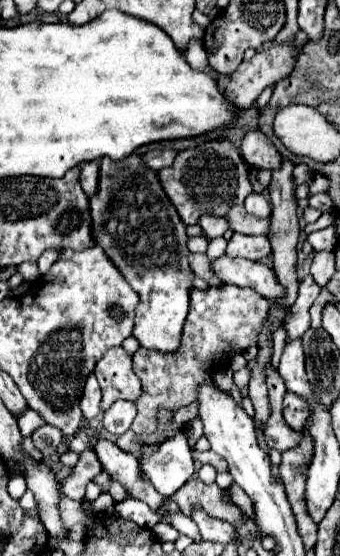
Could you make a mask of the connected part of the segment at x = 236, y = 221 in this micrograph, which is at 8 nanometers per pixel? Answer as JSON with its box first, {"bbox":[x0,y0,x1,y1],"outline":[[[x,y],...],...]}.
{"bbox":[228,205,270,237],"outline":[[[234,205],[228,215],[230,219],[230,227],[236,231],[236,233],[244,233],[244,235],[262,235],[262,237],[268,237],[268,225],[270,225],[270,217],[264,217],[264,219],[258,219],[250,213],[246,213],[244,205]]]}

